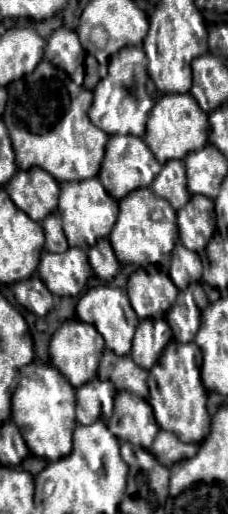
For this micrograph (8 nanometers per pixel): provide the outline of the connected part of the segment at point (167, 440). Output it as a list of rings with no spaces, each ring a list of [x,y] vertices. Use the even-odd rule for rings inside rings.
[[[160,430],[156,440],[154,440],[154,444],[150,446],[150,452],[158,458],[160,464],[172,466],[178,460],[194,456],[198,452],[198,444],[186,444],[178,436],[174,436],[172,432]]]

